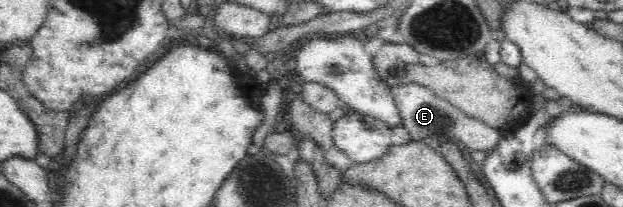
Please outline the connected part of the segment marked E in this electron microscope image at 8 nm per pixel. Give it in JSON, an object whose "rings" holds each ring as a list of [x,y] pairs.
{"rings":[[[400,82],[396,87],[392,87],[394,103],[401,113],[401,126],[405,127],[411,140],[423,140],[424,138],[437,137],[440,143],[452,141],[459,138],[471,150],[484,151],[485,153],[496,150],[502,135],[498,129],[491,128],[458,108],[455,108],[444,98],[433,94],[431,90],[419,84],[411,82]]]}

